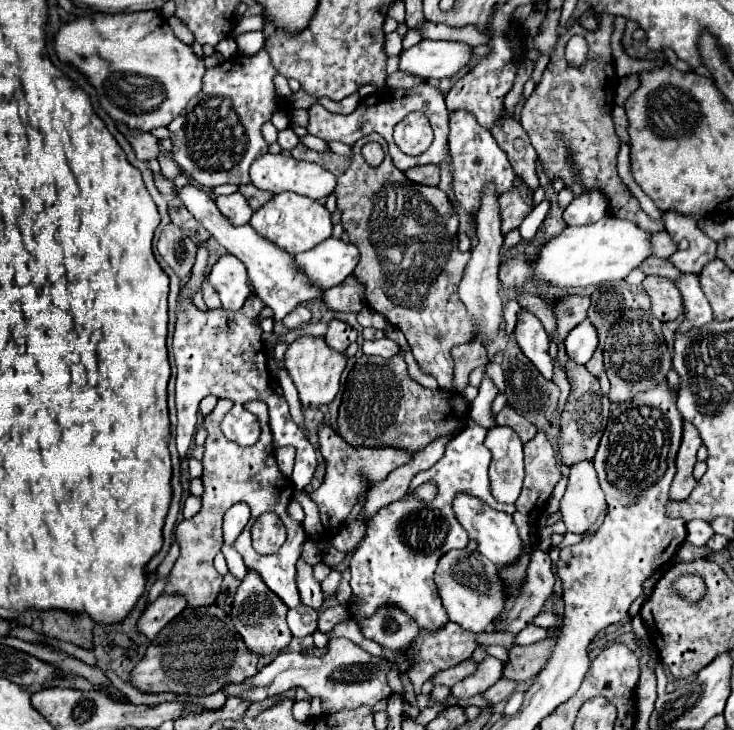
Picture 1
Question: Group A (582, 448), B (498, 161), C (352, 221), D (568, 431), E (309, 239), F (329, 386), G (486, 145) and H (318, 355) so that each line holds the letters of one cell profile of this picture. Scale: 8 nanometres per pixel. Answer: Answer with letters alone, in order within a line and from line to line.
A D
B G
C
E
F H

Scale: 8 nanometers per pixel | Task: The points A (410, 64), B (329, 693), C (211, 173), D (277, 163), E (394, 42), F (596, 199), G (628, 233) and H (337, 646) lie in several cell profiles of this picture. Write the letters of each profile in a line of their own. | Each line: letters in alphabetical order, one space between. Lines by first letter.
A
B H
C
D
E
F
G

